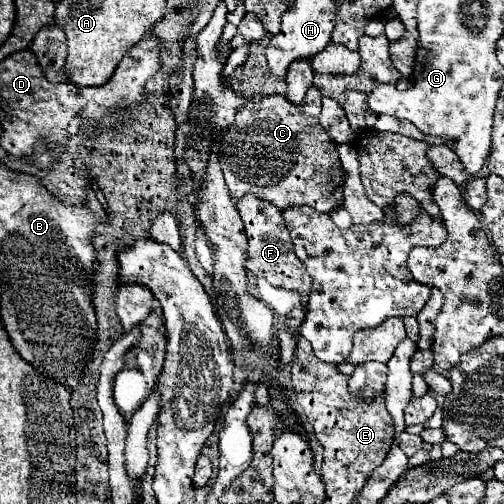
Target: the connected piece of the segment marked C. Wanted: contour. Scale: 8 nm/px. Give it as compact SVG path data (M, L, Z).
M311 86L301 106L293 106L287 96L277 94L261 102L245 102L237 110L233 128L225 132L219 148L221 168L233 202L239 202L245 194L253 194L279 210L309 204L317 212L329 214L343 206L345 172L341 168L337 144L325 130L321 132L318 122L322 98L321 92Z

